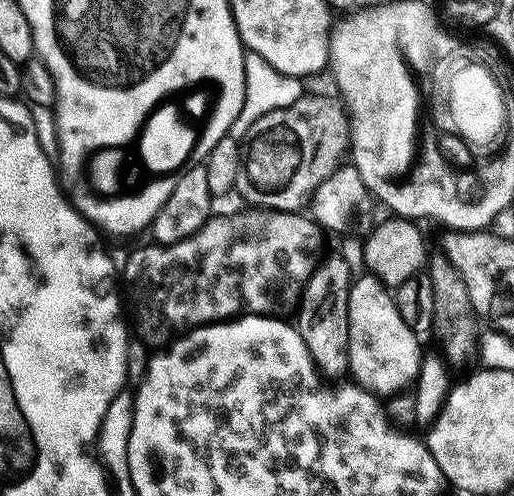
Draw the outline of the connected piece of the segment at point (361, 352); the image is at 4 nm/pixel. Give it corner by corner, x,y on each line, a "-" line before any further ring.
362,274
349,284
349,372
360,387
381,398
403,391
408,384
410,387
421,369
421,344
403,322
394,293
381,281

